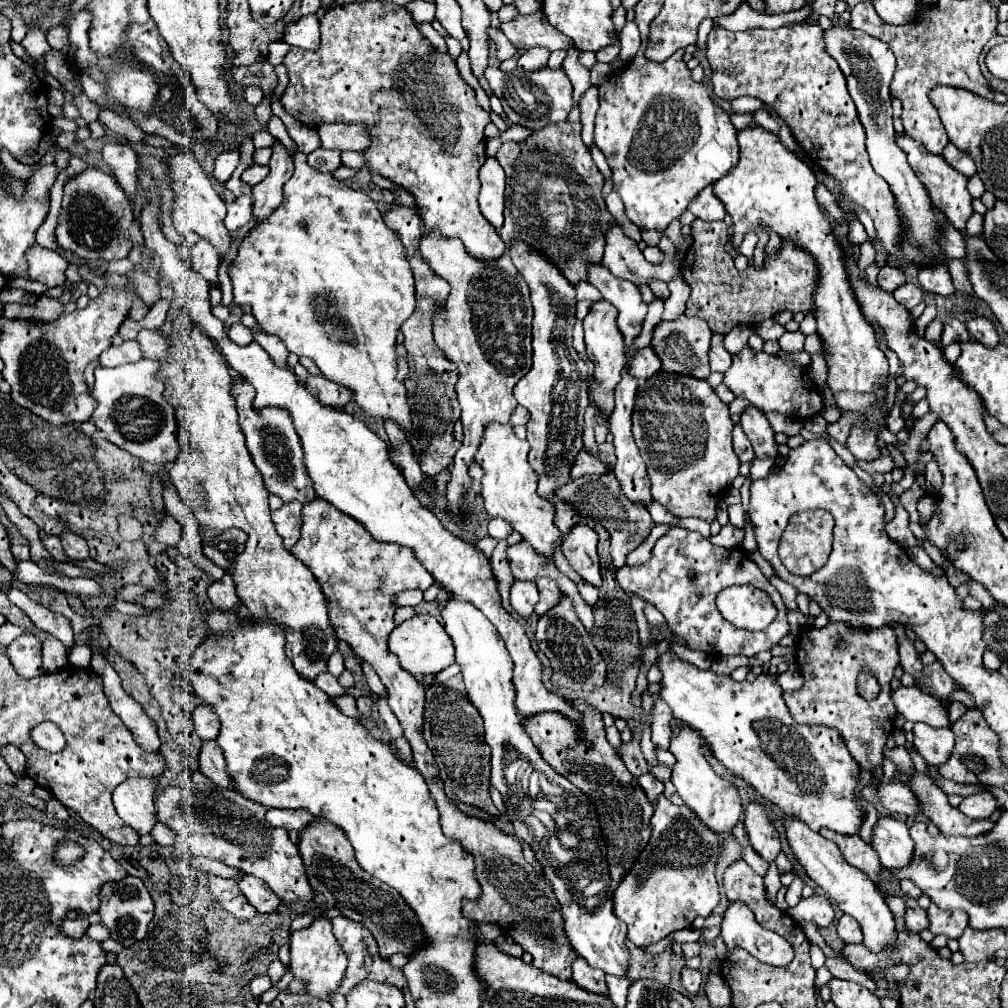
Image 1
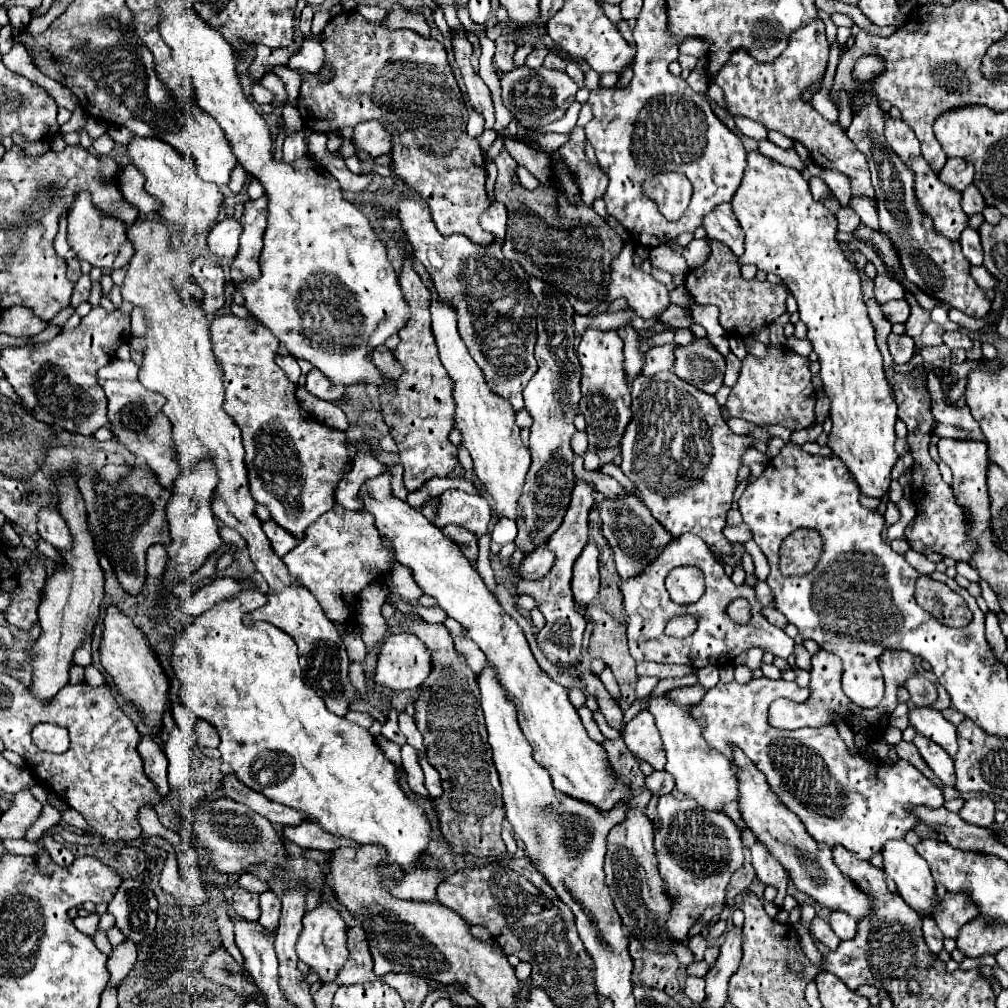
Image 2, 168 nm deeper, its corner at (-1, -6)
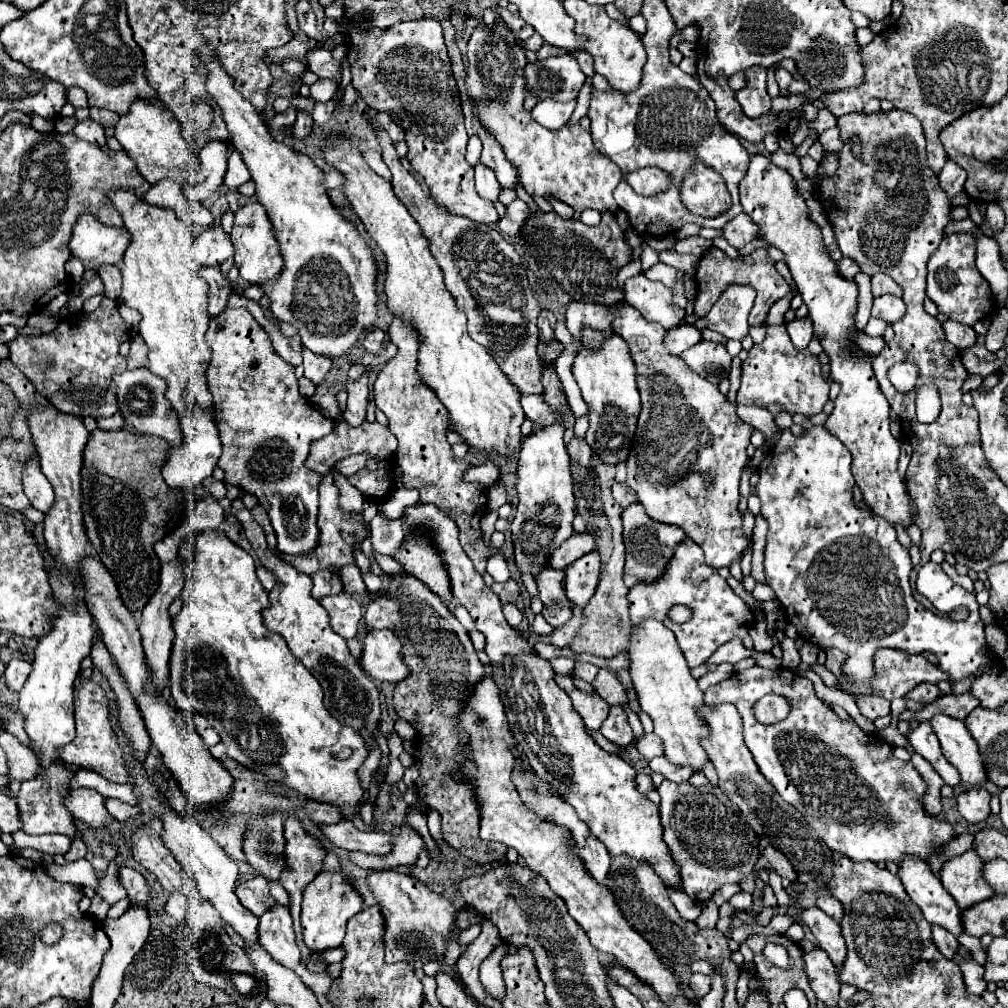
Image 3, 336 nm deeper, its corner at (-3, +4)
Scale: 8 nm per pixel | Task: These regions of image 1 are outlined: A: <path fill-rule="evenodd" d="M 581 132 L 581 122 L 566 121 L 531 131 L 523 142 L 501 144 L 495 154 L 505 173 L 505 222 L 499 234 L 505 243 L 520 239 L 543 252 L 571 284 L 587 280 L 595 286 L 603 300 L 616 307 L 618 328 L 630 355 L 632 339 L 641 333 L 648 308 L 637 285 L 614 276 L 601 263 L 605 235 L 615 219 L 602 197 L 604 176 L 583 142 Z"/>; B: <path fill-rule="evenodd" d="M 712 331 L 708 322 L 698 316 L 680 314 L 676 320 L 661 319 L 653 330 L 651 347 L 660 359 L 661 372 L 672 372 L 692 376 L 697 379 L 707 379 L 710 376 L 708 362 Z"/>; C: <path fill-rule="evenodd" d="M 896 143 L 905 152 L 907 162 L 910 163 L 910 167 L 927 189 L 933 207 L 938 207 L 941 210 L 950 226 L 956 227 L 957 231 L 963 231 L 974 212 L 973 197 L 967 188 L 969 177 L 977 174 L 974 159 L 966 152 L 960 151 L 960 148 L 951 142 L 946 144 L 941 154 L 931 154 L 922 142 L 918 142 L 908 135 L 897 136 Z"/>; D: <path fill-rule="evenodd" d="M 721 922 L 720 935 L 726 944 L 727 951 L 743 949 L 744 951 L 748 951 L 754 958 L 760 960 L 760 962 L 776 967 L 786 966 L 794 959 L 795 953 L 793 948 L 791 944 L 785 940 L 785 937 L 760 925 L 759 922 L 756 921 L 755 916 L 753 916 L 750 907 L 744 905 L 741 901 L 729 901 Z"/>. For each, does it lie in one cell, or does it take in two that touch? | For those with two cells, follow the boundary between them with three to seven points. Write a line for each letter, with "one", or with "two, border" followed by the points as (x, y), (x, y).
A: two, border (600, 263), (590, 262), (587, 265), (587, 279)
B: one
C: two, border (941, 154), (953, 167), (968, 177)
D: one

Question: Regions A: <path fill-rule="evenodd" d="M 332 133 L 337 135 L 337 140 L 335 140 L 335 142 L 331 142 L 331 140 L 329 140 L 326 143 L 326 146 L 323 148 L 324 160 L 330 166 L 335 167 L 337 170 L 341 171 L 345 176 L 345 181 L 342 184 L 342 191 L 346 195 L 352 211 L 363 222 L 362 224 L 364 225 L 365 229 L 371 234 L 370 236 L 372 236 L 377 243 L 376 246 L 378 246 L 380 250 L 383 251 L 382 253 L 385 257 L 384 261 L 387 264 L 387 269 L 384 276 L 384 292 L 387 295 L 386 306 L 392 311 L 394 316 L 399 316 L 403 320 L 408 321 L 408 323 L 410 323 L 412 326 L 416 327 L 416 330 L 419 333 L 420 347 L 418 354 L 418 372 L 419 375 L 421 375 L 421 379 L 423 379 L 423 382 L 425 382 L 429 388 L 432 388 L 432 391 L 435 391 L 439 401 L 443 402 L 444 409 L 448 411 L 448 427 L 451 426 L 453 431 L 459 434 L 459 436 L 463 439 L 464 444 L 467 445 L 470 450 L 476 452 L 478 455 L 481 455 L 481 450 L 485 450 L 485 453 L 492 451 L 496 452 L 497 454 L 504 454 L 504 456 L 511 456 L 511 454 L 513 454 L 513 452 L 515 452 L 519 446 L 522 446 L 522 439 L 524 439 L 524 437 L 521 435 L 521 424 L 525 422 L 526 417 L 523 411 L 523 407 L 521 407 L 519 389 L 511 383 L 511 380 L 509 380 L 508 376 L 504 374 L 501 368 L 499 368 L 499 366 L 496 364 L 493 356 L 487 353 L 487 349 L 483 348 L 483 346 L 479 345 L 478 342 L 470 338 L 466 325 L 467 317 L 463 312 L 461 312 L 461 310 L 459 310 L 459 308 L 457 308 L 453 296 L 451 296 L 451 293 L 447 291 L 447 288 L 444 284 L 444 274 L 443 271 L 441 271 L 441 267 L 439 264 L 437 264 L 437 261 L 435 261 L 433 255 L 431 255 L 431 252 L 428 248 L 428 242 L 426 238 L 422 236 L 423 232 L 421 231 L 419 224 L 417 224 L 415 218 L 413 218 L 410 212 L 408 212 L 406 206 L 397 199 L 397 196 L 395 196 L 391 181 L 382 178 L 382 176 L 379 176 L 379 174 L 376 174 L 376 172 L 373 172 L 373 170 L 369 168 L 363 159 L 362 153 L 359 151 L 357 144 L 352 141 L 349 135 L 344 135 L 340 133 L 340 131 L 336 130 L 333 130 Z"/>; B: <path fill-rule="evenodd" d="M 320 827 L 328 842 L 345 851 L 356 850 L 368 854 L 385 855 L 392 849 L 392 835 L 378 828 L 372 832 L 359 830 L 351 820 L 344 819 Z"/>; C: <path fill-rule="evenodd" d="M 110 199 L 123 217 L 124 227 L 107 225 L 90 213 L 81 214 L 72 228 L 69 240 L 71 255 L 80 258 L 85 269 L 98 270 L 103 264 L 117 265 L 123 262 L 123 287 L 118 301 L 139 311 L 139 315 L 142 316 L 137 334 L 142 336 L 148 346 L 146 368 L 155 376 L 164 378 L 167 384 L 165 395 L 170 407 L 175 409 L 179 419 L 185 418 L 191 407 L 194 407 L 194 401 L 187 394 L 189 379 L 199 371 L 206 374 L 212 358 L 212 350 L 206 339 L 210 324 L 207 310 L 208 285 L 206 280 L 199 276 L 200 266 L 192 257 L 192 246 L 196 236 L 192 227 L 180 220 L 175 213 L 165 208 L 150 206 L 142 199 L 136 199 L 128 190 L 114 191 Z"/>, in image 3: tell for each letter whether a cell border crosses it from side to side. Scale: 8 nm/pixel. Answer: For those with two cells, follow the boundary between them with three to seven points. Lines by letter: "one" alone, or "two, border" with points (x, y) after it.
A: one
B: one
C: two, border (124, 227), (130, 236), (130, 242), (124, 251), (122, 261)

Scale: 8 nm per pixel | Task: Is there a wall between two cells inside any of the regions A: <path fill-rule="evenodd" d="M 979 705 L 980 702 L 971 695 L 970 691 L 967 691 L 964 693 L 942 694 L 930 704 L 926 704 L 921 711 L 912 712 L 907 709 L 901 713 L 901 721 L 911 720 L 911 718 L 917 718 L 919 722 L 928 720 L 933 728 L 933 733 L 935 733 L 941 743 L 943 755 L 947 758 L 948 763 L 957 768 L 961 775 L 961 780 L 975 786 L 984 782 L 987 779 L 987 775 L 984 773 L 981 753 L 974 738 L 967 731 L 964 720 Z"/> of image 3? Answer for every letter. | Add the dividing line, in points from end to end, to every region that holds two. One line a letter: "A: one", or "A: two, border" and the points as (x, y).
A: two, border (927, 719), (934, 713), (946, 713), (963, 720)

